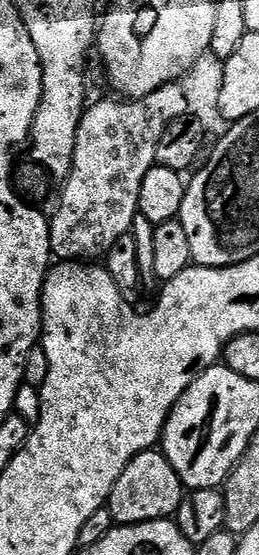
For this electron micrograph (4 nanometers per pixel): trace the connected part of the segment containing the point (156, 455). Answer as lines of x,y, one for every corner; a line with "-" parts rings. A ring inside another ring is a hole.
154,449
139,453
127,465
127,469
119,473
119,481
115,481
111,489
107,506
114,524
150,523
156,519
176,516
182,494
183,484
171,461
167,461
160,450

